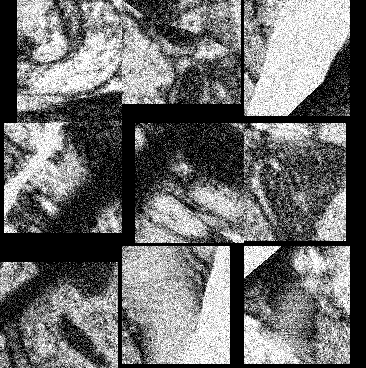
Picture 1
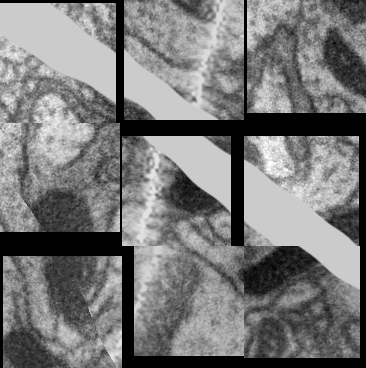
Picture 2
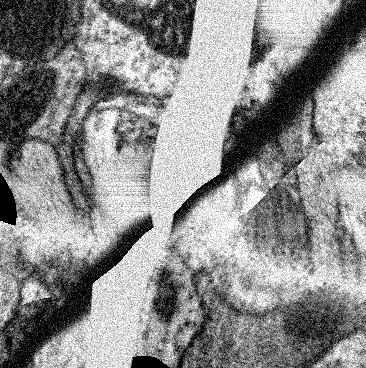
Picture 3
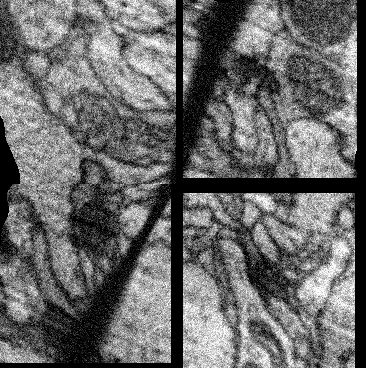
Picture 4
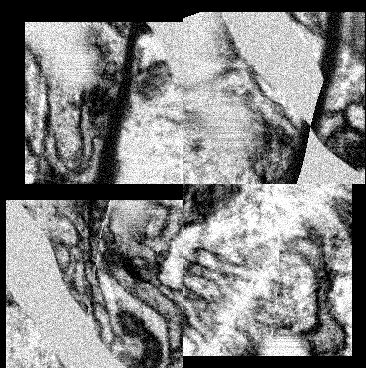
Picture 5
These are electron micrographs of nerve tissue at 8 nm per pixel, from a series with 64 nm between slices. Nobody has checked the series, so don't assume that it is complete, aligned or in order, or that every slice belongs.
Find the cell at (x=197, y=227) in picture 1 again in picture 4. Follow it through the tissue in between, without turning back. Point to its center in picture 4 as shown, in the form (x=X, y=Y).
(x=134, y=220)

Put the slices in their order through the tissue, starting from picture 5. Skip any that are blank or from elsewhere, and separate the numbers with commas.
5, 4, 3, 2, 1

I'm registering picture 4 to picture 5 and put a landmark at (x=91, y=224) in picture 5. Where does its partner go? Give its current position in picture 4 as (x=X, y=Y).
(x=238, y=208)

